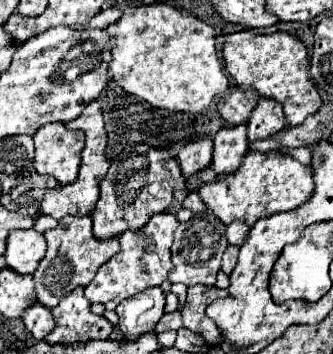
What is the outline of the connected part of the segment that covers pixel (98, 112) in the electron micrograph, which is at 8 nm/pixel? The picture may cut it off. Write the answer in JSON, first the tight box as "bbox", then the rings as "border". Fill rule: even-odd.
{"bbox":[41,101,109,219],"border":[[[97,101],[91,102],[73,121],[65,123],[69,129],[83,129],[85,131],[85,149],[83,149],[83,157],[81,157],[81,167],[79,167],[79,175],[71,185],[59,187],[59,189],[49,189],[45,191],[45,197],[41,201],[41,211],[45,215],[51,215],[55,219],[61,219],[65,215],[87,215],[95,209],[97,197],[99,197],[99,183],[101,177],[105,177],[107,169],[109,169],[109,159],[105,157],[105,145],[107,145],[107,133],[103,127],[103,110]]]}

